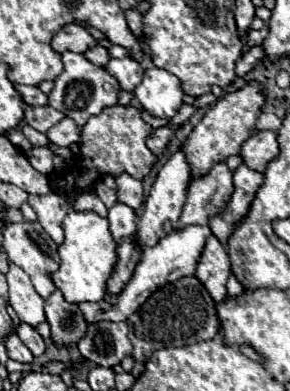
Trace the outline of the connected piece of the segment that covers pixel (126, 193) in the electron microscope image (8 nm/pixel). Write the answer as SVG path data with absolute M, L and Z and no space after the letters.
M121 174L117 178L117 184L119 184L119 202L137 210L143 204L143 184L129 174Z

